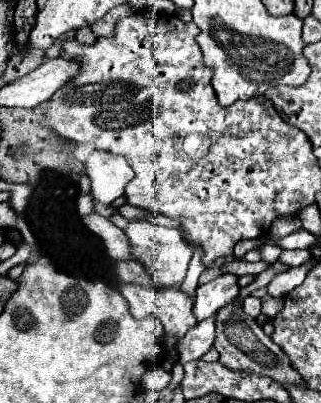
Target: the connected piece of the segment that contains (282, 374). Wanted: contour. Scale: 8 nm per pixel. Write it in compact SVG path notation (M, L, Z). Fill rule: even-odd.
M235 298L229 304L225 304L217 314L215 314L215 324L217 324L217 338L213 342L213 348L219 352L219 362L225 364L227 368L233 370L243 370L243 372L257 372L263 376L269 376L277 380L279 384L285 384L285 380L297 380L297 384L305 386L301 376L289 368L289 358L273 344L273 340L263 332L263 328L255 322L255 318L247 316L243 312L243 300Z

